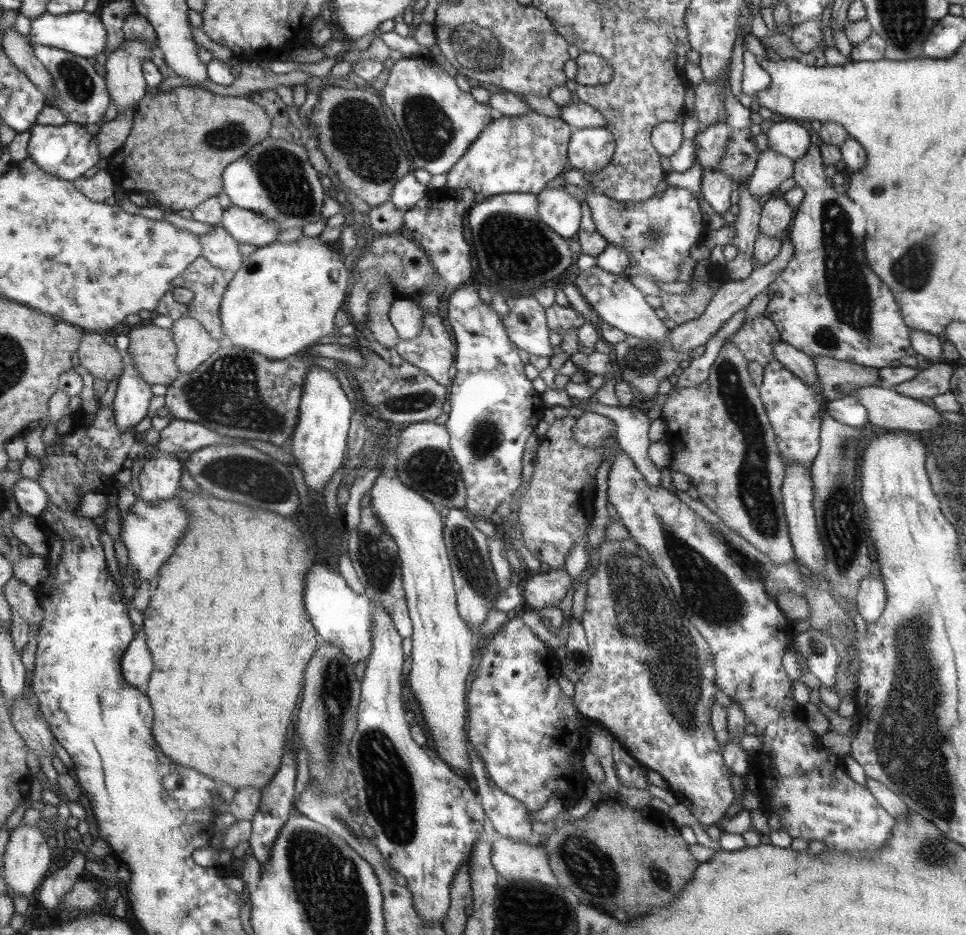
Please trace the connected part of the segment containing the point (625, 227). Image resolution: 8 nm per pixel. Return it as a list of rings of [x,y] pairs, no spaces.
[[[669,186],[664,194],[641,203],[621,203],[602,192],[582,196],[593,211],[597,231],[631,256],[632,270],[646,274],[653,281],[676,282],[678,268],[690,256],[690,248],[707,232],[700,204],[690,190]]]

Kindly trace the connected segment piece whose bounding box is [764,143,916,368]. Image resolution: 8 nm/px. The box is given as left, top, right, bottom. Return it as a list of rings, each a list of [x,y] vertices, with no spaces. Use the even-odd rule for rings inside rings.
[[[810,143],[808,150],[795,160],[793,178],[805,196],[793,217],[789,238],[795,251],[782,274],[767,288],[769,303],[765,312],[781,332],[781,340],[811,357],[831,356],[863,367],[890,367],[902,358],[912,356],[916,350],[910,346],[911,330],[905,324],[901,305],[896,295],[870,268],[865,251],[867,216],[852,198],[837,194],[827,178],[820,145]]]

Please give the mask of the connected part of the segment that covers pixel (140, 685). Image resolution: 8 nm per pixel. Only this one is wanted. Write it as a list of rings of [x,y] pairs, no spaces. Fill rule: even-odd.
[[[136,630],[134,642],[126,653],[123,663],[125,677],[138,689],[146,693],[148,678],[152,674],[152,655],[150,654],[145,630]]]

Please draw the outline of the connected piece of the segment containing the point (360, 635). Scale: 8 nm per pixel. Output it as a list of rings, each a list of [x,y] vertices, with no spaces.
[[[314,564],[310,568],[306,584],[305,608],[318,634],[327,643],[341,648],[354,666],[359,662],[368,662],[370,656],[367,655],[373,646],[370,598],[354,593],[338,571],[334,572],[324,564]]]

